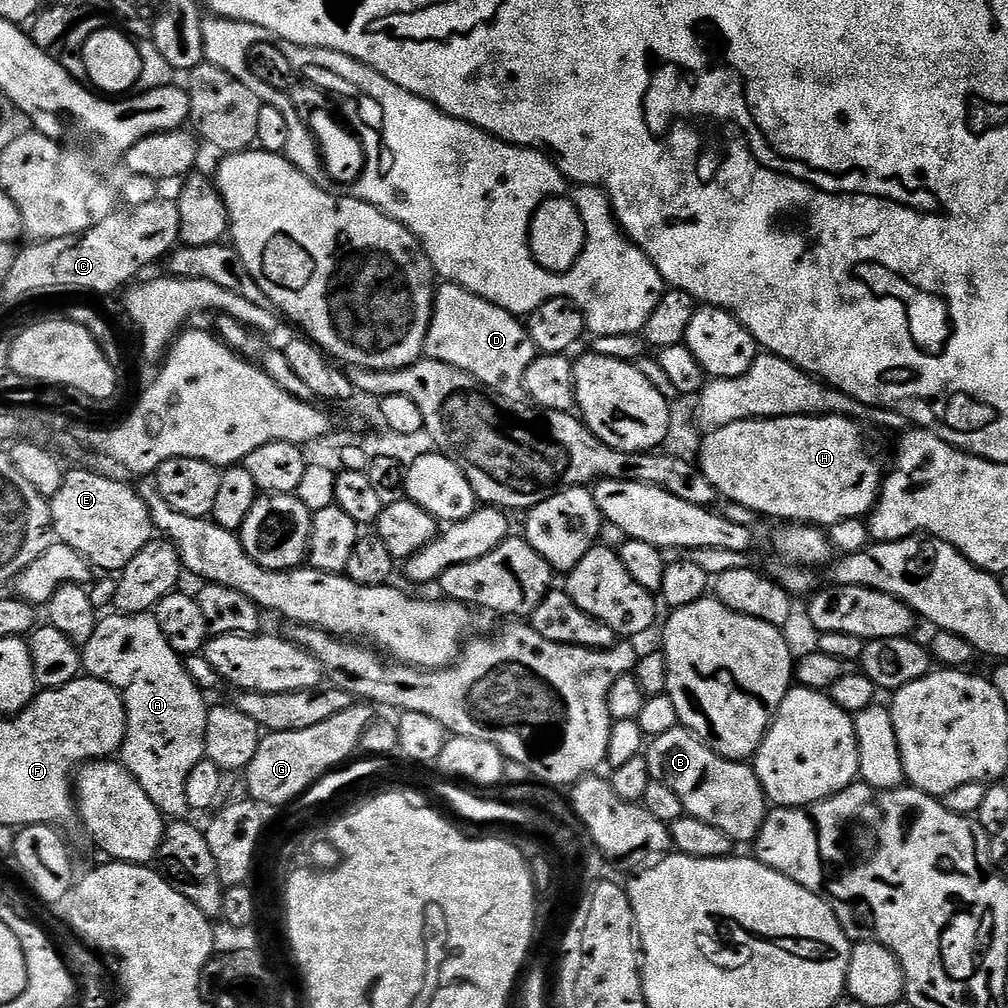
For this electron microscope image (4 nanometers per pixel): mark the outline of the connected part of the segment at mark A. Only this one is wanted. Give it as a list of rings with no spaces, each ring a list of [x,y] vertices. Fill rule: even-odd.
[[[151,611],[142,613],[130,613],[128,615],[111,614],[105,618],[97,619],[96,629],[91,635],[90,640],[82,645],[82,668],[87,675],[94,679],[104,680],[111,688],[115,688],[124,700],[124,709],[126,710],[126,734],[124,735],[124,747],[120,749],[118,756],[122,761],[128,773],[138,782],[138,786],[142,786],[142,790],[146,790],[150,794],[154,794],[154,799],[158,810],[163,812],[168,818],[184,818],[189,815],[190,809],[186,802],[186,778],[190,774],[190,770],[194,770],[194,766],[198,766],[200,760],[205,759],[204,739],[206,738],[206,718],[208,717],[209,701],[206,702],[205,693],[196,685],[194,678],[190,678],[190,674],[186,670],[183,659],[174,650],[174,646],[170,646],[170,642],[166,642],[166,634],[162,634],[162,626],[158,626],[155,615]]]

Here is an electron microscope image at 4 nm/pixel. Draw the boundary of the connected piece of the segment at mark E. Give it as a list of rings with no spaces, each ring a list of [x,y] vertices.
[[[80,468],[77,472],[65,471],[64,481],[50,498],[52,510],[52,531],[61,544],[70,546],[86,558],[93,569],[104,574],[120,574],[128,563],[144,546],[154,539],[152,515],[141,498],[139,491],[120,480],[111,480],[108,476],[99,476],[96,472],[87,472]]]

